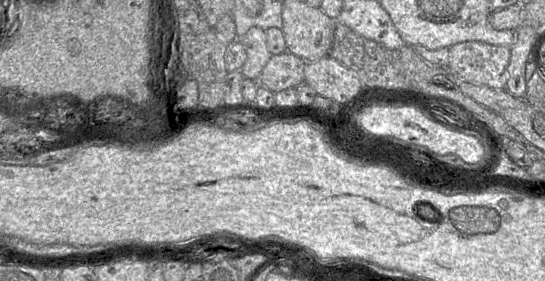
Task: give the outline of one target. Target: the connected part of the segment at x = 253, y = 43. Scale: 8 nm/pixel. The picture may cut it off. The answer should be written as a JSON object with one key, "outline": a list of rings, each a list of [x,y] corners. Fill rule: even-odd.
{"outline":[[[251,27],[247,33],[237,38],[246,51],[246,61],[241,68],[244,78],[254,81],[271,58],[266,42],[266,33],[259,27]]]}

